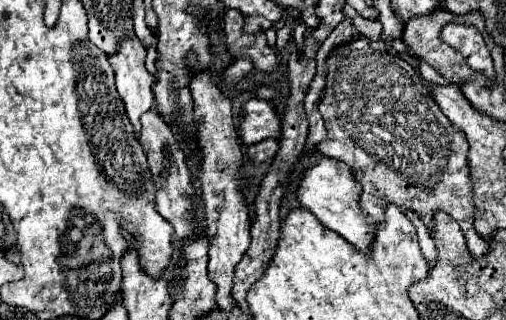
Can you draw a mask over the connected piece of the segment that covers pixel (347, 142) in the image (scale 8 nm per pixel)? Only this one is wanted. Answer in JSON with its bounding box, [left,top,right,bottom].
[317,36,487,256]

